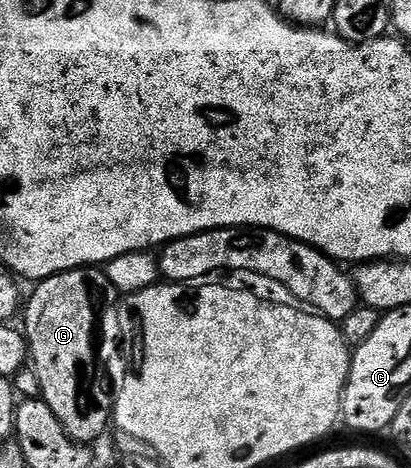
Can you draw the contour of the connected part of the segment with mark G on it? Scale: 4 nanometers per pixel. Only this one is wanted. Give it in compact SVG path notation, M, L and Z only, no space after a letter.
M98 267L57 273L37 282L33 289L34 294L24 305L24 332L26 344L30 346L29 360L40 383L41 400L52 407L56 419L60 419L73 441L95 443L105 435L106 425L108 429L111 424L114 398L112 389L98 378L94 336L98 333L98 324L109 313L111 316L120 294Z

